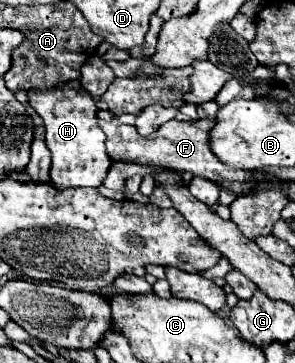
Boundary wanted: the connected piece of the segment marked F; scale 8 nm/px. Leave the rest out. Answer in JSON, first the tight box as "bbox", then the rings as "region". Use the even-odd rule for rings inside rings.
{"bbox":[99,117,261,195],"region":[[[113,117],[111,121],[99,119],[99,127],[107,135],[107,153],[113,161],[139,163],[139,165],[161,165],[161,167],[171,167],[177,171],[189,171],[193,175],[217,181],[223,187],[231,187],[237,195],[241,195],[241,193],[253,189],[255,181],[261,181],[261,179],[255,179],[253,171],[231,169],[231,167],[223,165],[221,161],[217,161],[217,157],[211,153],[209,143],[207,143],[207,137],[209,137],[207,133],[213,127],[213,123],[215,123],[215,119],[209,119],[209,117],[199,119],[199,121],[187,121],[187,123],[171,119],[165,125],[161,125],[161,129],[143,137],[137,133],[137,127],[125,125],[117,117]],[[245,183],[247,183],[247,187],[245,187]]]}

